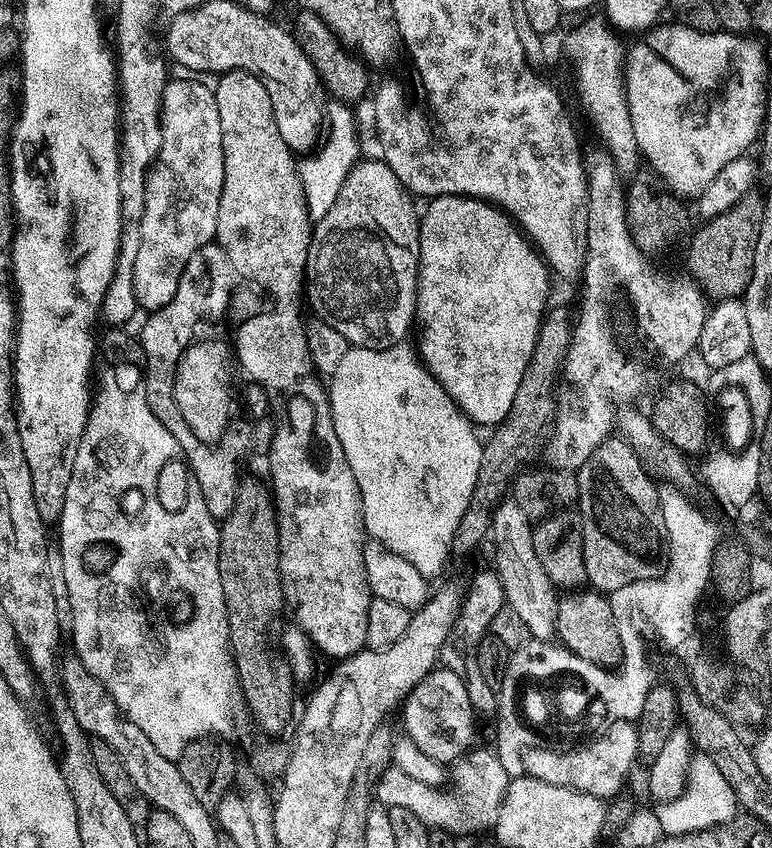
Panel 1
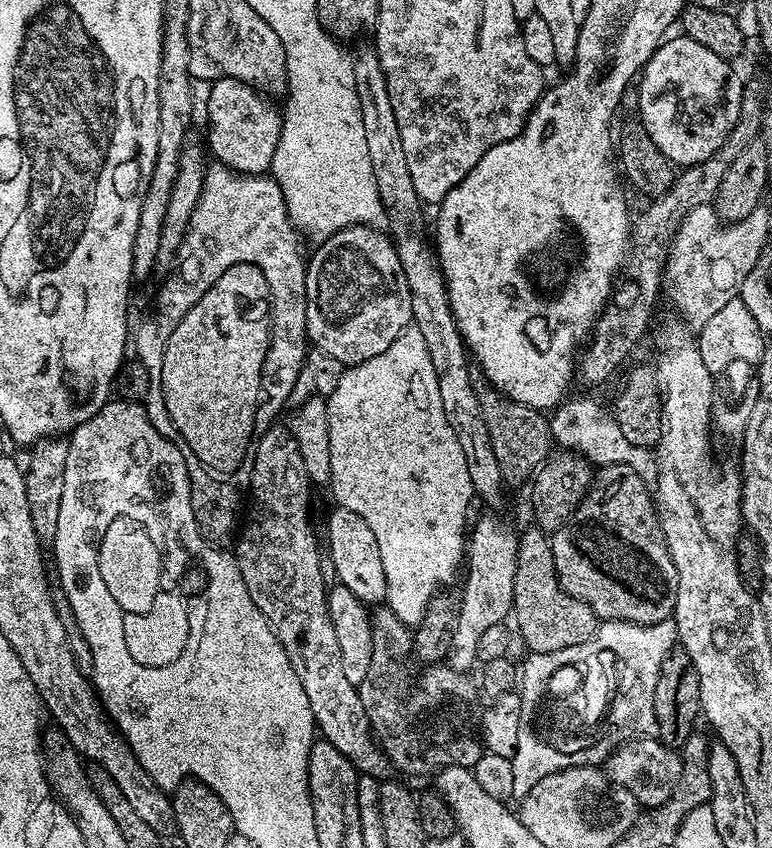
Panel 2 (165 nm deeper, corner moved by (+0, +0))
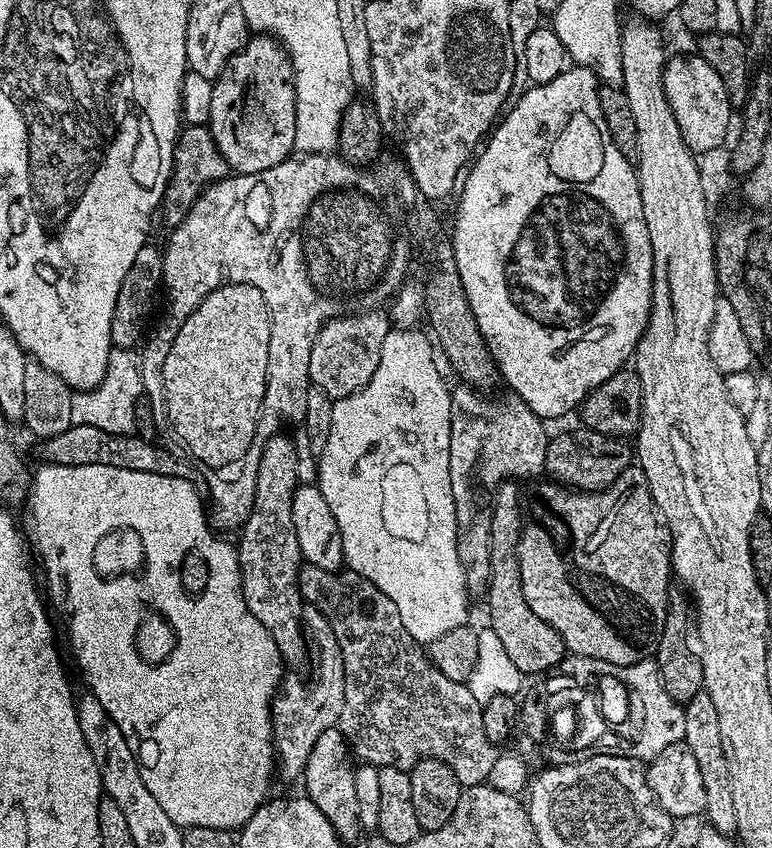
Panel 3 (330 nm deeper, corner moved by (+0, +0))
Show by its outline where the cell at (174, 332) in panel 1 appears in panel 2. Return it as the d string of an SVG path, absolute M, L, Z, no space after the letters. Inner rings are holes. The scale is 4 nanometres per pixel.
M219 162L205 167L202 194L192 211L184 243L180 245L179 259L171 269L172 276L165 278L152 313L149 311L143 317L134 336L135 355L146 366L153 390L162 386L162 358L170 334L174 334L178 322L186 318L190 306L214 286L212 256L236 256L237 264L257 264L262 274L266 274L270 339L262 366L260 401L254 414L254 426L257 433L263 434L277 423L276 415L285 411L290 390L301 383L310 351L306 326L306 256L300 253L299 239L297 229L288 219L282 190L275 180L264 174L233 172Z

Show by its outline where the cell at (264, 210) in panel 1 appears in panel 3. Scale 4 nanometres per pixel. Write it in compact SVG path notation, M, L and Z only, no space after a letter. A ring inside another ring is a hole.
M256 34L244 41L243 48L228 59L228 64L222 69L220 75L212 81L214 90L214 99L210 101L210 118L208 119L207 128L211 130L214 142L218 142L218 150L222 158L226 158L229 169L233 173L243 174L245 172L261 172L270 166L278 166L283 160L289 159L293 155L296 143L294 142L294 118L296 117L296 91L294 90L294 72L292 70L292 59L289 58L288 52L283 44L275 36L267 34Z

